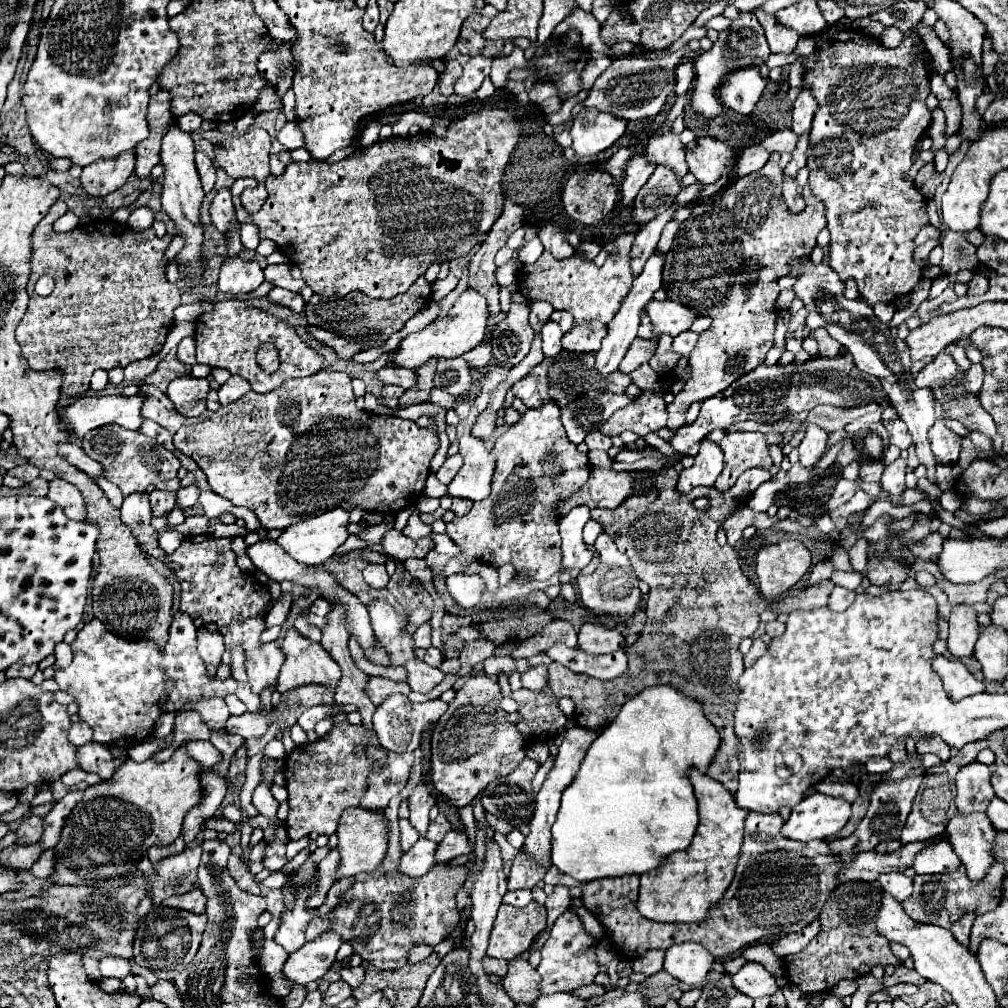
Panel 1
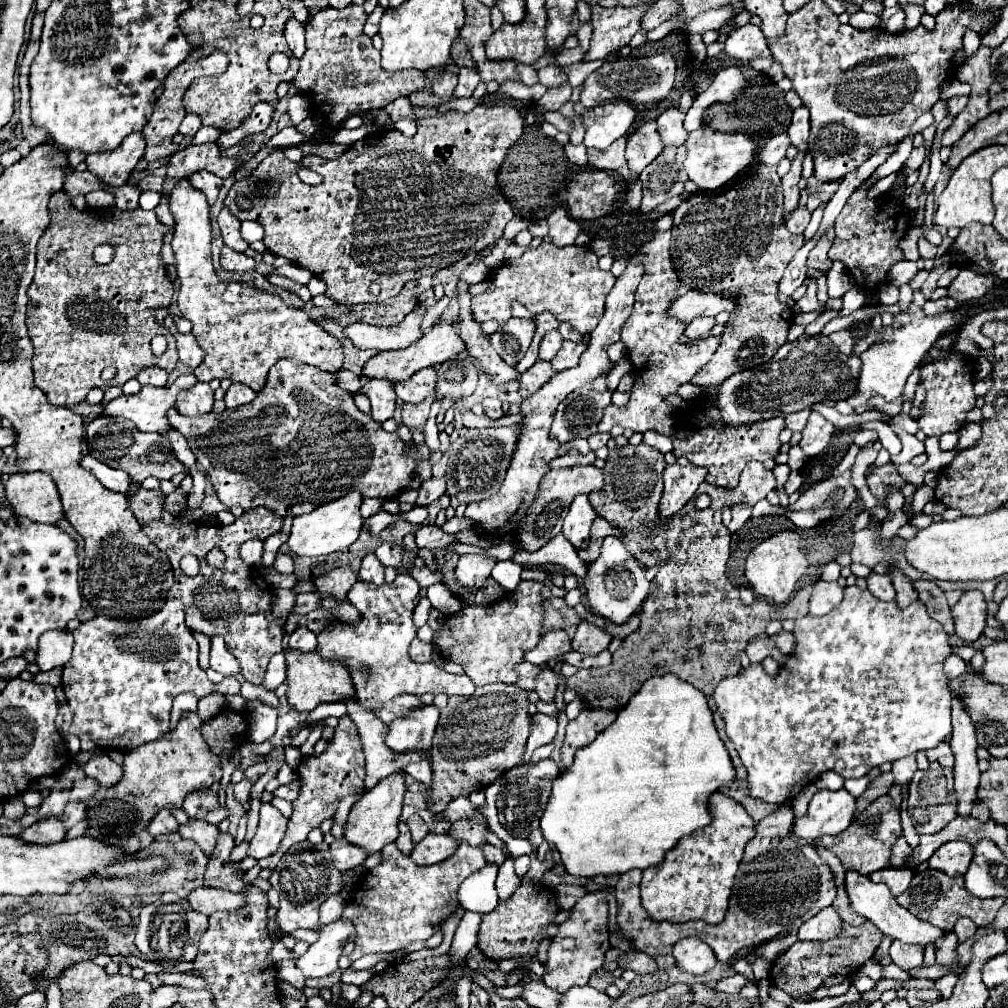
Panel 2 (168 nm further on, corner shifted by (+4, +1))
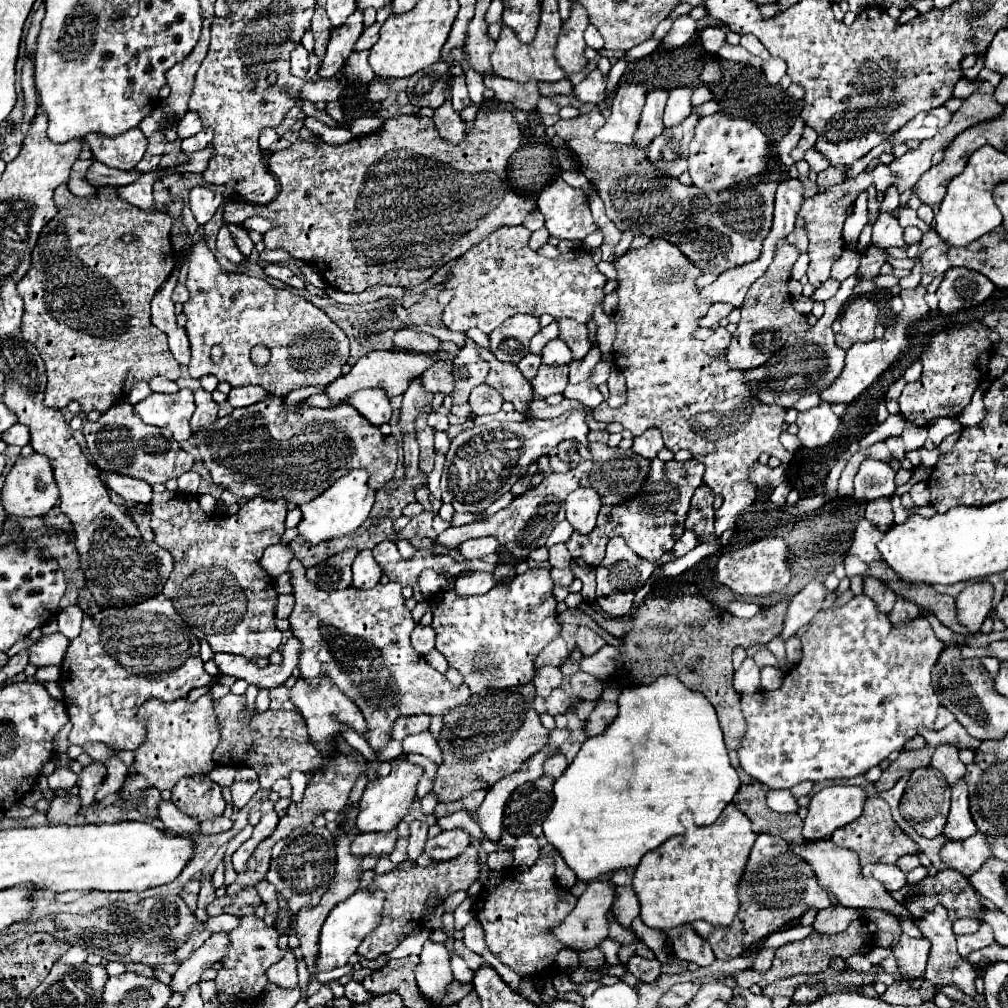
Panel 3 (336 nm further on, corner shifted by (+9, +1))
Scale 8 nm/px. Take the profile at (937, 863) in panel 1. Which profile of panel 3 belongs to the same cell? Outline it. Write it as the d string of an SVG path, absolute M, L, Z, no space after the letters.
M977 832L969 840L959 840L959 842L949 842L941 850L941 860L953 868L959 870L963 876L975 874L985 860L993 858L993 852L987 844L987 836Z

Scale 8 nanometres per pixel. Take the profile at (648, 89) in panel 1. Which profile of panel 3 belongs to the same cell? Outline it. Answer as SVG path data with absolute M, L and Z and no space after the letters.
M593 70L575 86L575 98L579 102L601 104L605 98L605 86L607 86L607 82L605 82L601 70Z

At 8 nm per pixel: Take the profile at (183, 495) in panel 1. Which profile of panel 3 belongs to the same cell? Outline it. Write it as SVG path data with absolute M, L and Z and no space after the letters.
M185 472L179 476L179 490L185 494L197 494L197 488L201 484L201 474L199 472Z

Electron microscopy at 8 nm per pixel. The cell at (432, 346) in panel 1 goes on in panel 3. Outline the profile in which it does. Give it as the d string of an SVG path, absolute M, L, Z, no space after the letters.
M385 350L385 352L369 352L357 360L357 364L349 370L349 374L339 376L333 384L327 386L325 394L333 402L345 402L353 392L363 390L363 388L381 388L385 390L387 398L399 396L405 392L409 386L409 376L417 376L417 372L425 372L429 364L433 364L433 356L425 354L415 354L415 352L395 352L395 350Z

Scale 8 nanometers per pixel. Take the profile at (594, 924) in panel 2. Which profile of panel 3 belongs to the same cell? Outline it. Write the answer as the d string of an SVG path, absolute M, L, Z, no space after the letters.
M595 880L587 886L587 890L579 896L577 906L571 910L571 914L561 920L559 926L555 926L551 932L571 950L575 952L583 952L583 950L591 950L597 948L605 938L607 938L607 912L611 910L613 904L613 896L617 892L617 886L611 880Z

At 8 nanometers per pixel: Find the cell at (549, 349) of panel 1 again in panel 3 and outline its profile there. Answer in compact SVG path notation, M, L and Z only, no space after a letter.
M551 340L543 352L543 364L547 366L569 366L573 362L573 354L563 340Z

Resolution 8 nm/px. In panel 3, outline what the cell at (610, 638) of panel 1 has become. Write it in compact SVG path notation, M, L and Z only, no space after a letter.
M579 626L579 630L577 630L577 646L581 648L583 656L591 656L591 654L595 654L601 646L605 646L605 640L603 640L597 632L593 632L591 628Z

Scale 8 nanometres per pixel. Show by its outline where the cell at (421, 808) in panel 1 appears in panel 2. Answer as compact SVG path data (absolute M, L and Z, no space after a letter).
M410 816L410 818L406 820L406 824L408 824L408 828L410 828L410 834L412 834L412 840L414 840L414 842L420 840L420 838L424 838L424 836L428 834L428 826L426 826L426 822L424 822L420 816Z

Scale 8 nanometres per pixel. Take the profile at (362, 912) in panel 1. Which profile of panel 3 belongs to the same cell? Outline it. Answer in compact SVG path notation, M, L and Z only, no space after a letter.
M469 846L465 850L465 854L459 856L457 860L439 862L439 864L427 866L427 868L423 868L423 866L415 866L411 870L397 868L397 870L391 870L385 874L377 874L369 888L383 890L387 894L387 900L383 906L379 928L367 936L367 940L359 946L357 954L365 956L367 960L373 960L381 954L391 952L399 942L403 942L403 938L409 932L413 932L417 926L423 924L423 914L427 910L425 904L427 904L427 898L431 892L437 890L441 898L447 898L455 890L467 890L477 878L479 878L479 866L477 866L477 848L475 846Z

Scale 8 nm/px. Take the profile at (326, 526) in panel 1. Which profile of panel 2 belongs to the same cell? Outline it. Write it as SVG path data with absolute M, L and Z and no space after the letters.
M350 492L334 502L322 504L316 510L296 516L294 524L292 524L292 532L288 536L288 548L292 554L296 556L308 556L308 558L318 558L318 556L326 556L338 550L348 548L350 544L354 544L354 540L358 538L358 532L362 530L362 516L360 516L360 504L362 504L362 496L358 496L358 492Z

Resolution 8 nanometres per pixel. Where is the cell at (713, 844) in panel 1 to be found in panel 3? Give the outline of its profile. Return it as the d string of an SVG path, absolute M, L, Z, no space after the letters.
M729 804L715 824L691 828L687 834L673 836L661 848L647 852L633 878L643 922L659 930L695 920L729 926L739 910L737 888L755 840L757 834L751 830L751 820L743 812L737 812L737 806Z

